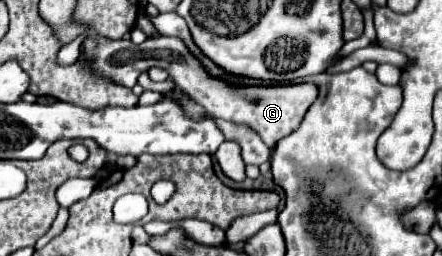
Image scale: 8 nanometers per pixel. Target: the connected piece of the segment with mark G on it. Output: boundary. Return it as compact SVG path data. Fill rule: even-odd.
M90 33L90 37L82 43L88 57L94 57L92 69L98 75L112 79L114 83L124 83L124 87L134 87L138 77L150 67L160 67L170 73L176 81L176 87L190 95L198 105L202 105L210 115L226 119L226 121L242 121L248 123L262 135L262 141L272 149L282 137L290 135L298 129L304 119L308 107L314 103L318 89L312 83L292 83L292 85L276 85L276 87L230 87L218 79L210 79L198 59L186 49L186 45L176 37L148 37L142 45L134 45L132 41L110 41Z

